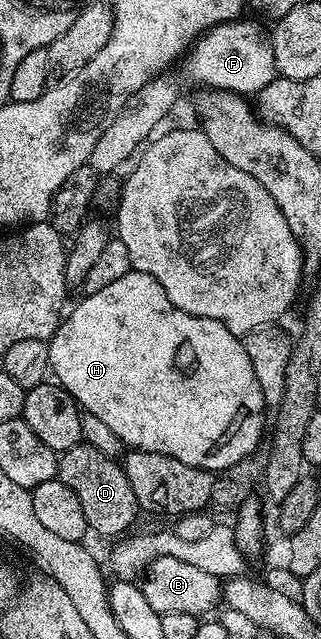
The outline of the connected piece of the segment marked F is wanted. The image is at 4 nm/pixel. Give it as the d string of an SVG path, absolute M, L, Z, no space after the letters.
M237 19L215 25L198 37L186 62L191 75L207 88L230 90L241 95L258 95L277 77L277 63L269 30L254 21Z

